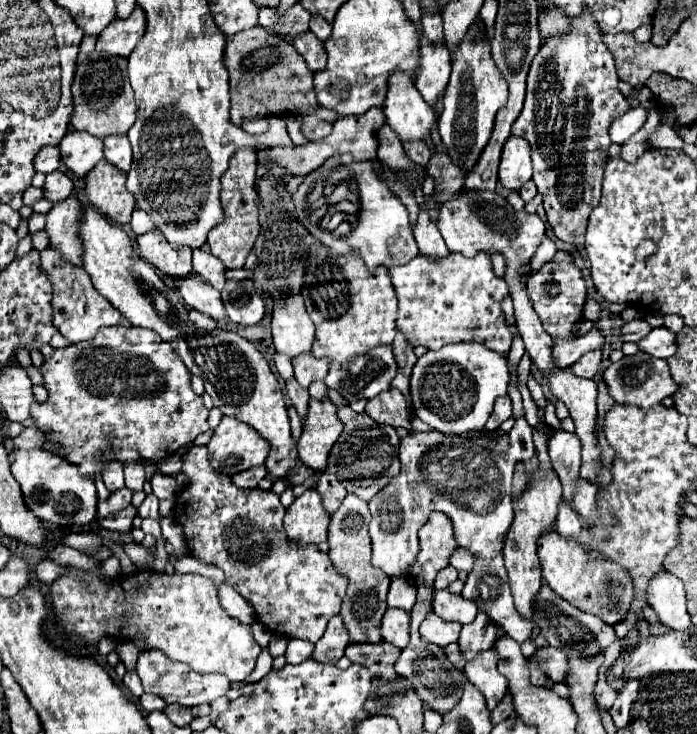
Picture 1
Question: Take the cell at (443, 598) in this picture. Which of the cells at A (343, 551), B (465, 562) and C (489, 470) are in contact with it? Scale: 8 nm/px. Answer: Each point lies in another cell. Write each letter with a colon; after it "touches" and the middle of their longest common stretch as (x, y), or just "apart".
A: apart
B: apart
C: touches (474, 603)

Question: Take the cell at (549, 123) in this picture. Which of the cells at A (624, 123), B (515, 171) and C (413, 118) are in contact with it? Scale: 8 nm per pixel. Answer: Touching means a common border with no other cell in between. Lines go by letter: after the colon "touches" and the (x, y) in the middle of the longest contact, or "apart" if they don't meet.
A: touches (615, 119)
B: touches (530, 151)
C: apart

